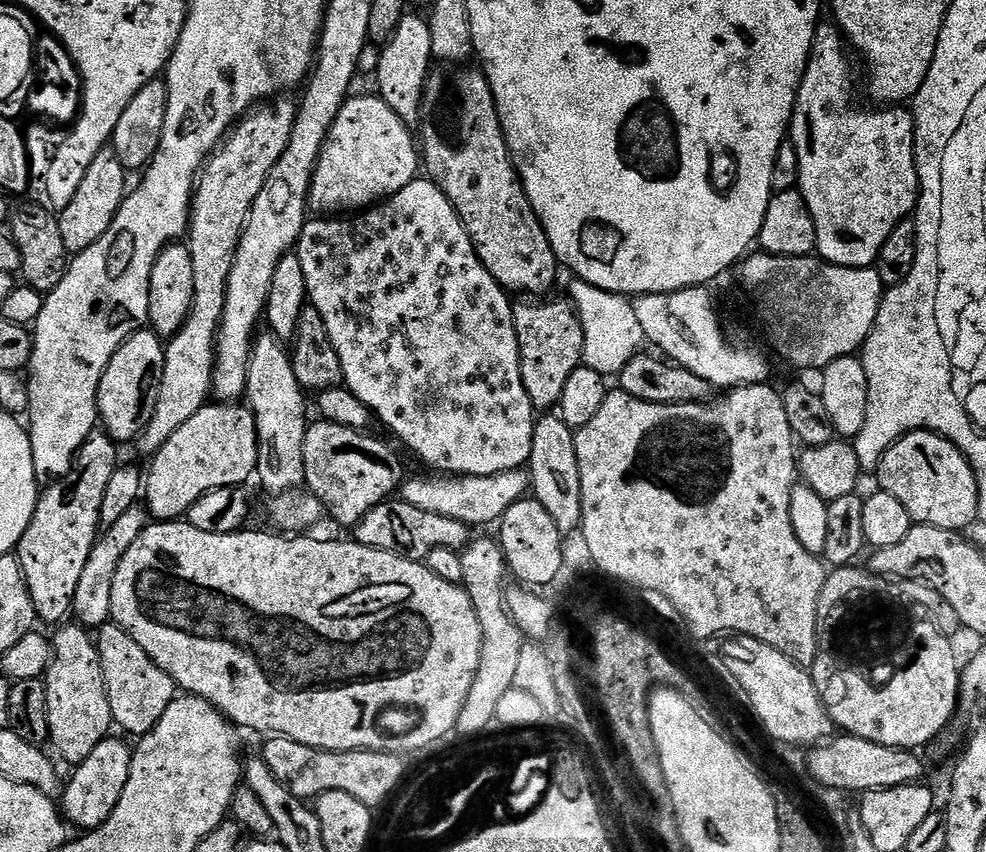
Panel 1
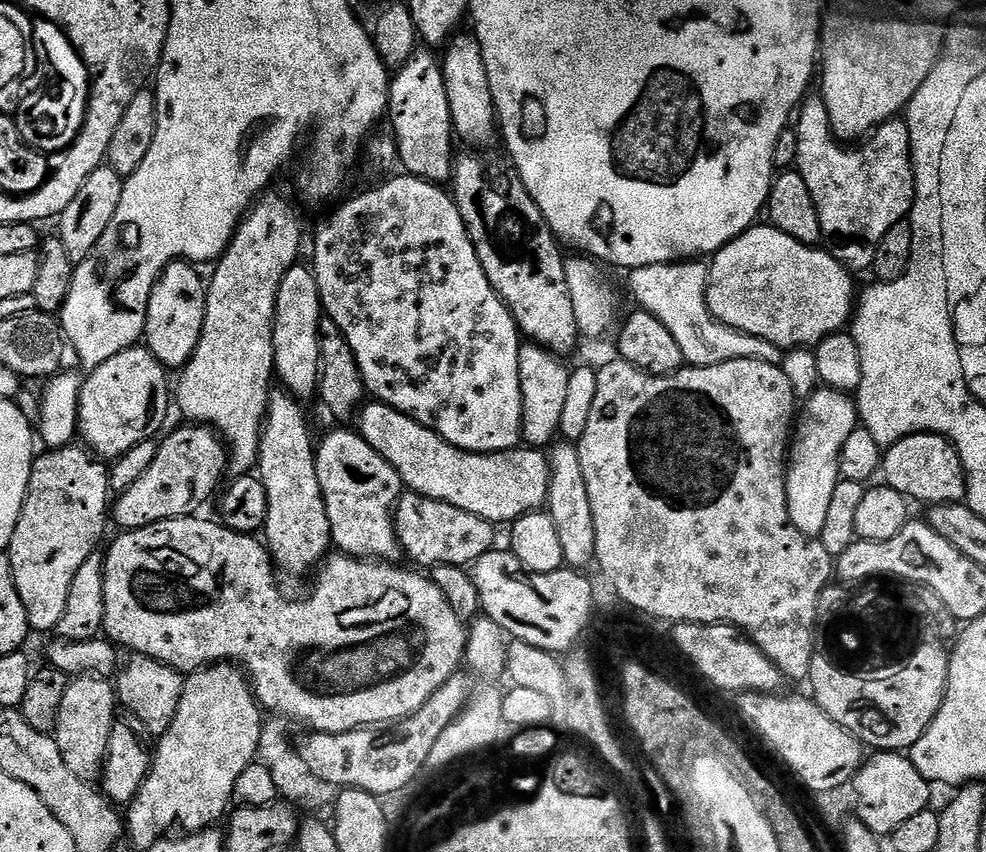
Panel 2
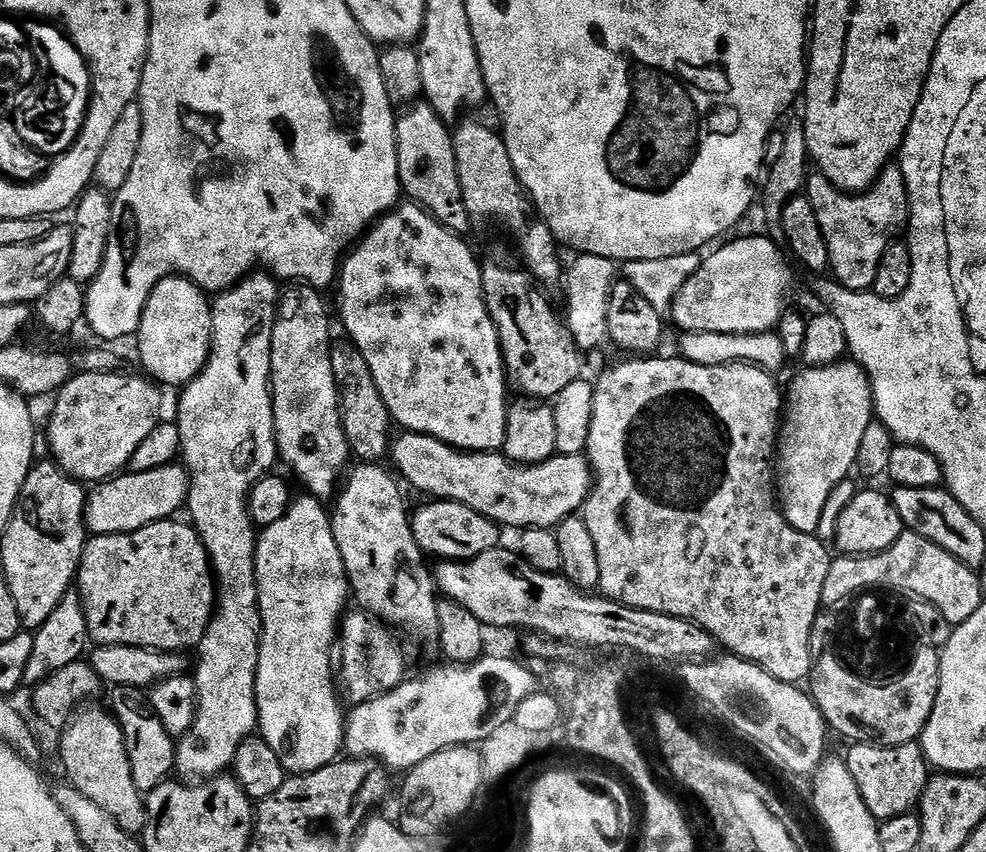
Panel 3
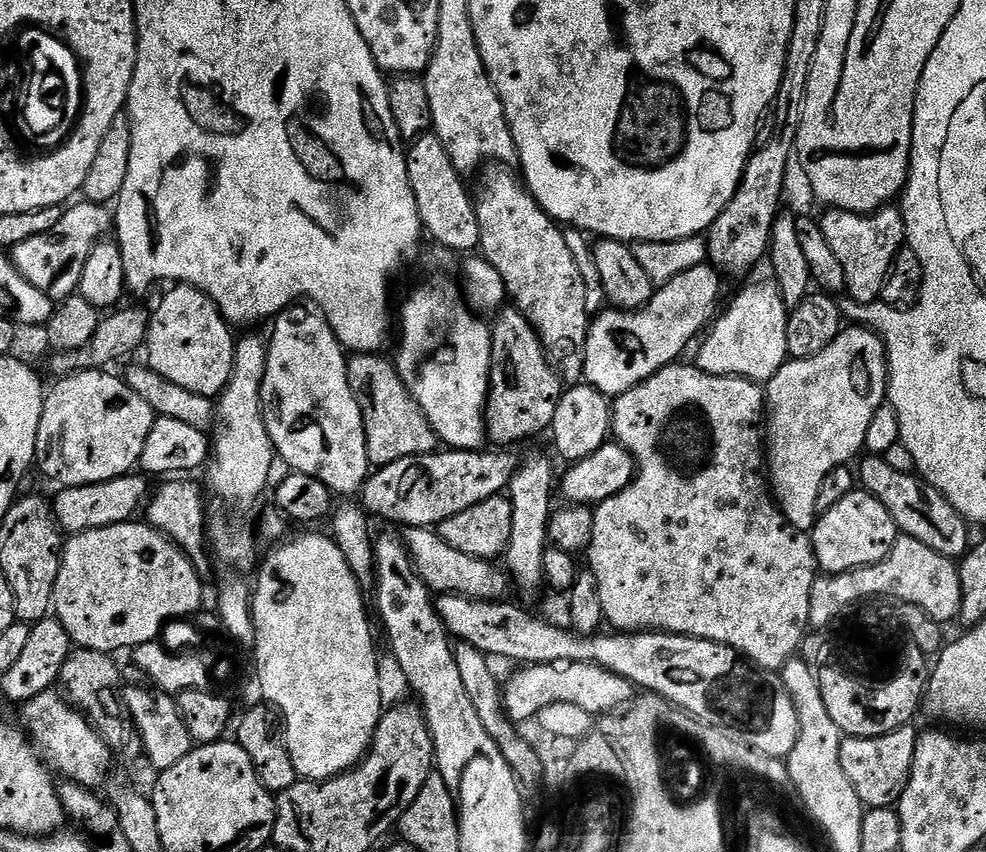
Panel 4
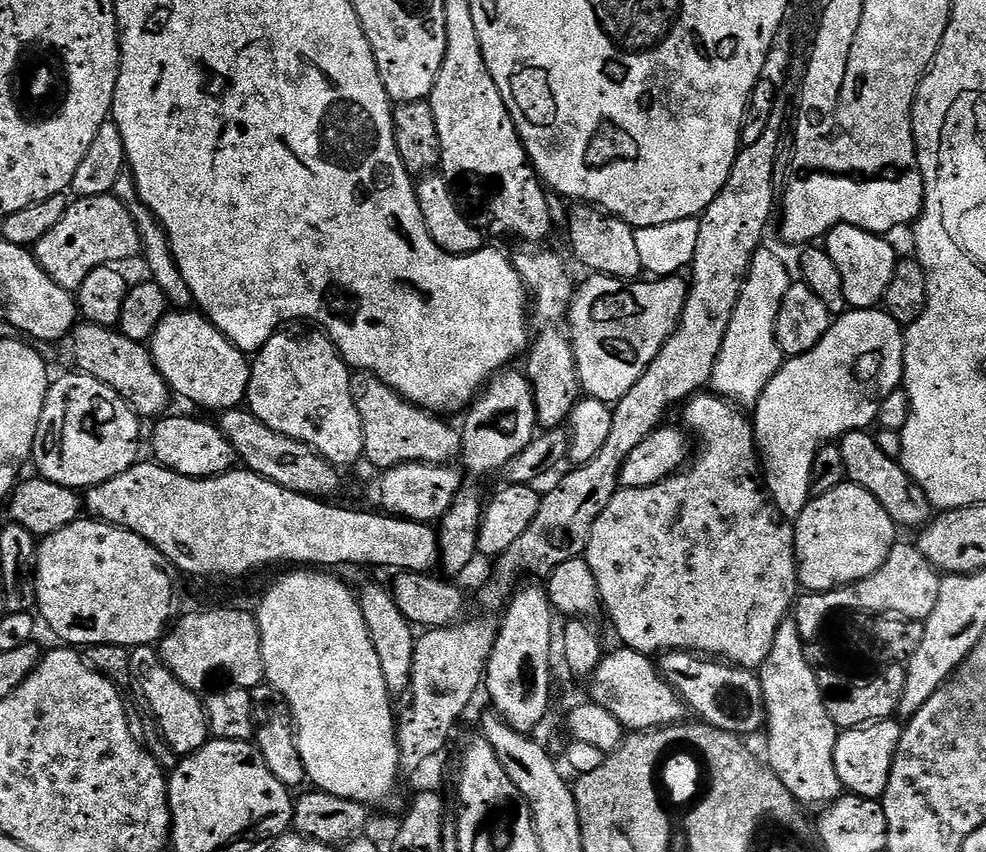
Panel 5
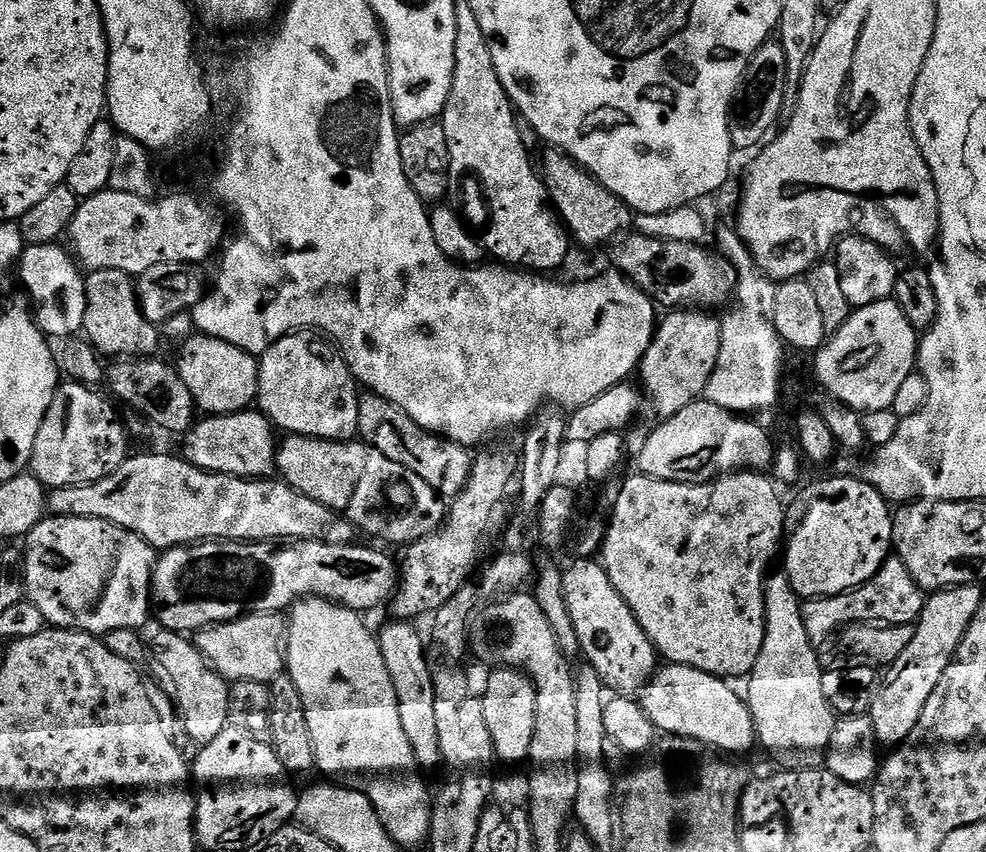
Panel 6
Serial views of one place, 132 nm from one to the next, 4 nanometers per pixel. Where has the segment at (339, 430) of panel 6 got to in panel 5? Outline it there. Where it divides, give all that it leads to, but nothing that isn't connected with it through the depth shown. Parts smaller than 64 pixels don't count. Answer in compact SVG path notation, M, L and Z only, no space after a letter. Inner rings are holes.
M278 330L260 347L251 361L250 382L246 407L270 430L278 430L278 434L286 434L303 444L309 444L315 452L333 466L352 464L364 455L364 439L362 438L362 422L358 418L358 410L354 406L354 398L350 394L352 372L335 344L323 331L300 332L295 336L289 330Z

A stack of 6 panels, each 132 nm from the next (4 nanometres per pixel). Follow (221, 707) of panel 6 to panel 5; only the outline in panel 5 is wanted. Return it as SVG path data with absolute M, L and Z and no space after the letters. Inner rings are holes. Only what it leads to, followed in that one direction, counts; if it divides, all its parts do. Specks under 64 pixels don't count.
M139 644L131 649L130 670L135 687L140 687L150 711L156 715L155 727L159 728L163 740L170 742L177 757L193 756L210 739L208 714L204 709L201 693L181 682L161 660L159 651L153 645Z

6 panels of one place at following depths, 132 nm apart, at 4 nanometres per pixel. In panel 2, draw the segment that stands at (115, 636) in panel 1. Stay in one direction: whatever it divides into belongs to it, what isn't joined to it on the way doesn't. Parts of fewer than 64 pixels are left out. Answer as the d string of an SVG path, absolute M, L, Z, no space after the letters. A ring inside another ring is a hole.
M132 654L127 658L129 660L119 665L114 677L119 707L123 711L125 708L130 715L137 716L141 724L139 727L145 733L148 731L153 738L164 736L166 730L170 730L170 722L174 722L174 714L178 714L178 702L182 702L184 676L176 669L152 660L149 656Z

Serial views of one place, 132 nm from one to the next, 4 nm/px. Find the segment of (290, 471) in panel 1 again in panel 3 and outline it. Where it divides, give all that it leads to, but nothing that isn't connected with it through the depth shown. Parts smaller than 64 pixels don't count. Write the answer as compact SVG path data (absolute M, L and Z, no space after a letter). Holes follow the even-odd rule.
M297 495L288 512L282 514L274 526L263 529L256 542L256 589L264 623L256 671L256 709L260 715L258 732L270 750L278 754L288 774L313 772L335 764L344 746L346 723L346 708L340 705L341 697L334 679L334 645L342 617L349 607L348 600L350 604L350 585L338 542L334 542L329 509L315 496L303 495Z

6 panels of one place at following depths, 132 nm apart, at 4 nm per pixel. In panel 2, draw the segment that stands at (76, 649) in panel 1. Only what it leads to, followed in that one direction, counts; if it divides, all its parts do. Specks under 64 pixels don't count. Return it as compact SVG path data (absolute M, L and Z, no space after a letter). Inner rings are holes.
M81 674L69 679L66 686L66 694L62 694L62 704L58 706L58 718L56 719L56 731L54 733L58 742L58 750L62 750L62 758L70 771L78 774L78 778L89 782L95 781L104 771L104 759L108 756L110 746L110 730L118 723L118 701L116 689L111 679L103 676L89 676Z

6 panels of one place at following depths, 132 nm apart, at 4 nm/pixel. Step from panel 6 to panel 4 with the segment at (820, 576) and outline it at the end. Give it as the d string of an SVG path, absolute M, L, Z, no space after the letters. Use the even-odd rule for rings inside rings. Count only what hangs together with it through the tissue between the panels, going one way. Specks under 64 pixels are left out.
M854 490L842 502L834 502L830 510L819 513L810 535L819 571L837 576L885 560L892 553L898 529L894 518L890 518L890 510L878 498L866 491Z

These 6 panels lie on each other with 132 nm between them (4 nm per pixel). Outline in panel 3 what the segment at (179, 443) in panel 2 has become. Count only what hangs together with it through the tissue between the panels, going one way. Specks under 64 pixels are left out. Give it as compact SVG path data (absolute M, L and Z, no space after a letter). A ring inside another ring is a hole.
M173 462L145 472L125 471L103 482L87 493L84 505L84 523L92 536L117 536L142 530L159 520L171 520L176 511L188 502L192 479L183 463Z

